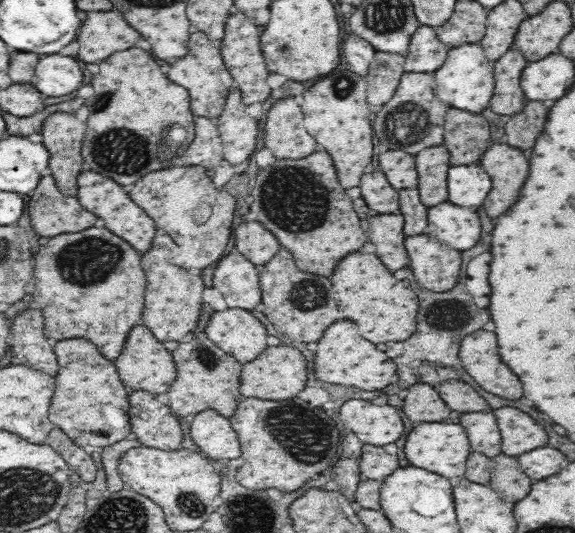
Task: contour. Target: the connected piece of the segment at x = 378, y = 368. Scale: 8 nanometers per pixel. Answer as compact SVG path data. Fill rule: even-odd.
M340 320L340 322L334 322L330 328L326 328L322 340L318 340L314 374L322 382L344 384L344 386L374 392L392 384L392 376L396 374L396 364L372 342L364 340L358 334L358 326L354 322Z

